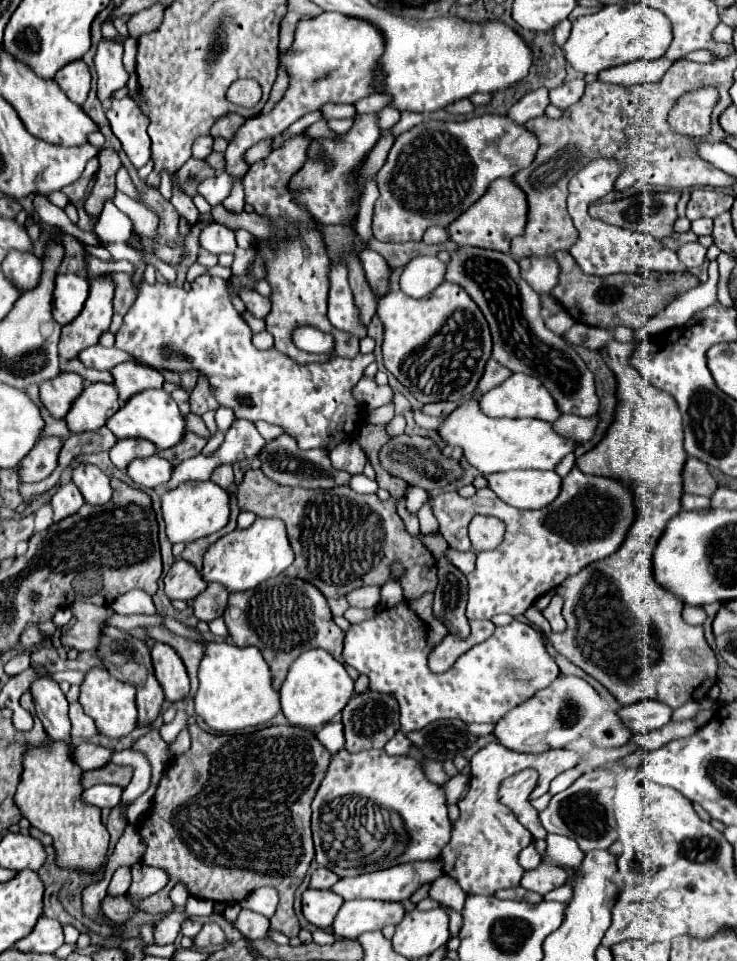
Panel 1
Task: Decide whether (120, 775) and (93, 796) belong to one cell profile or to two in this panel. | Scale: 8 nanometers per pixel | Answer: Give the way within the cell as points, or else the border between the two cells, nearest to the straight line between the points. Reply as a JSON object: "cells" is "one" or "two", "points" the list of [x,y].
{"cells":"two","points":[[85,789],[91,788],[96,784],[115,784],[116,786],[121,786],[123,789]]}

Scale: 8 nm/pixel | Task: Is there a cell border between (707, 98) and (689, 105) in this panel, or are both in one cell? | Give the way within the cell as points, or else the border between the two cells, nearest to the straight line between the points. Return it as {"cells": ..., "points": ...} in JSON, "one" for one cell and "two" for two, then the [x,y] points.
{"cells":"one","points":[[698,100]]}

